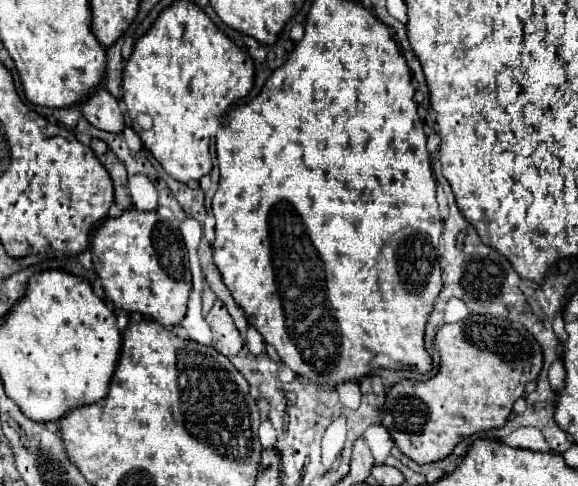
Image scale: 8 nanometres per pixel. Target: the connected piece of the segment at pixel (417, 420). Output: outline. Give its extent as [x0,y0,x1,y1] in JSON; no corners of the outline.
[381,317,543,465]

